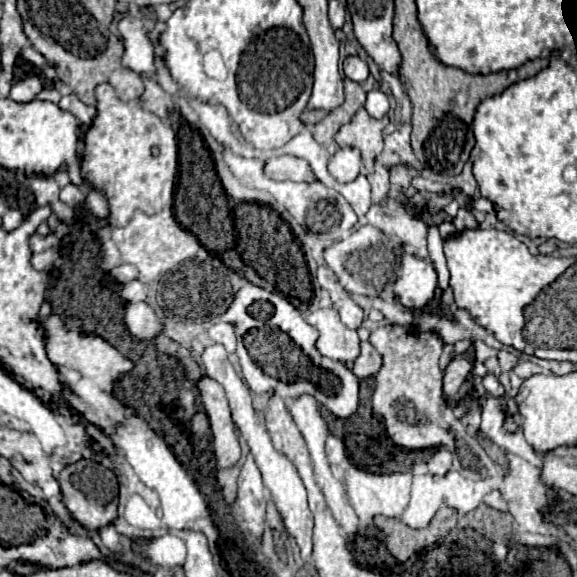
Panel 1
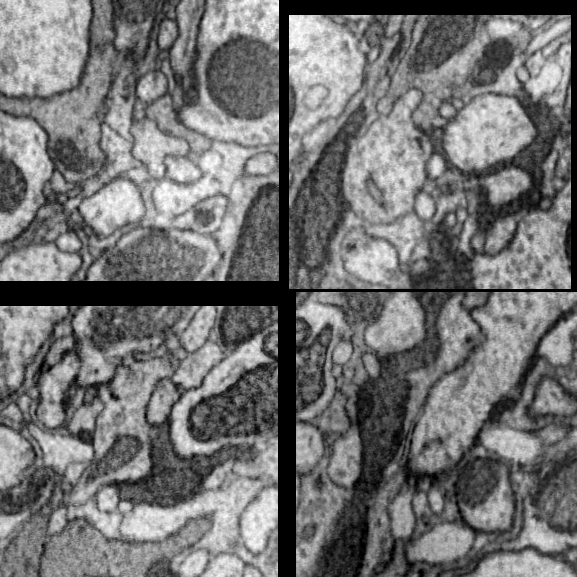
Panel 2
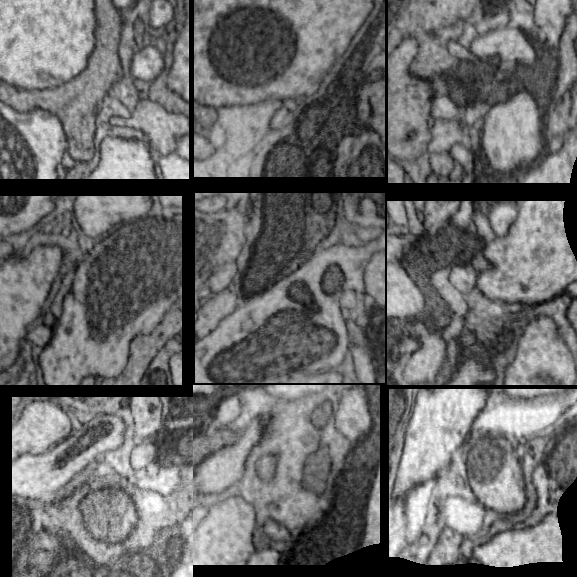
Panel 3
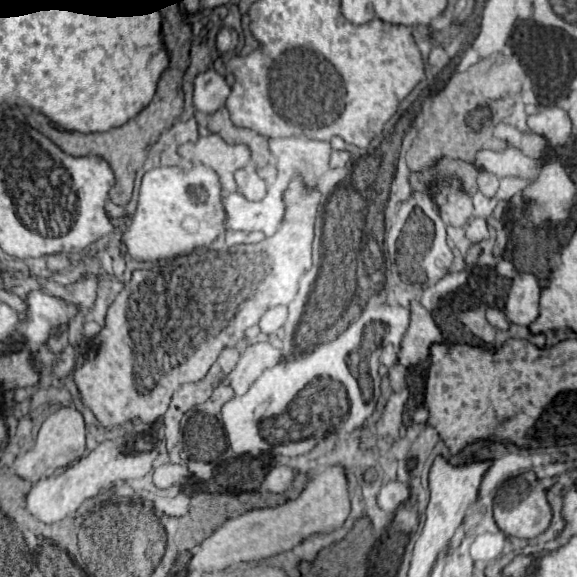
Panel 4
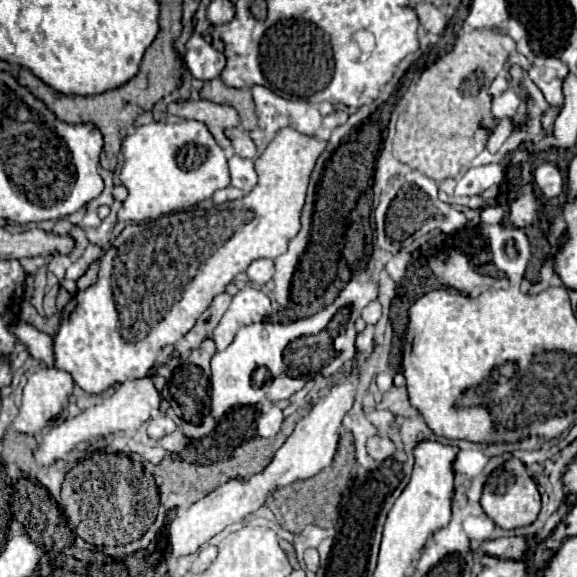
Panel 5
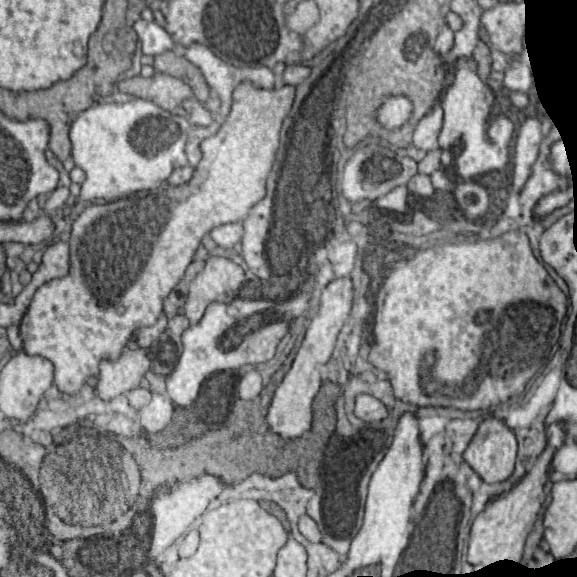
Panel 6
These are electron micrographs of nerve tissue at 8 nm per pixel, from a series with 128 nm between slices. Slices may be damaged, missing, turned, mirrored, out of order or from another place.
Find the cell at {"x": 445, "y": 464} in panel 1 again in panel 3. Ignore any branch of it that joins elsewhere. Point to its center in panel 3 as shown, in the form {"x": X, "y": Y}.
{"x": 142, "y": 454}

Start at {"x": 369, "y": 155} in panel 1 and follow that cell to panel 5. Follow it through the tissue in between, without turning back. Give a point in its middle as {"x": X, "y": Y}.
{"x": 218, "y": 118}

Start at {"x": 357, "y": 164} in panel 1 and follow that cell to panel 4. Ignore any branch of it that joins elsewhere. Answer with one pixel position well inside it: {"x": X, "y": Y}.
{"x": 250, "y": 185}

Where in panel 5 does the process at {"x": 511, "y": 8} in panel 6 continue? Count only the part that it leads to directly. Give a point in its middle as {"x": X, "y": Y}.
{"x": 549, "y": 75}

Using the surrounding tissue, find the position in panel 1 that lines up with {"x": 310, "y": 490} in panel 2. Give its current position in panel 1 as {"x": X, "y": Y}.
{"x": 258, "y": 479}

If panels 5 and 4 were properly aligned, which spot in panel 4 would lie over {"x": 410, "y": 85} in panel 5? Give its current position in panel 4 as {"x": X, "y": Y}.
{"x": 417, "y": 123}

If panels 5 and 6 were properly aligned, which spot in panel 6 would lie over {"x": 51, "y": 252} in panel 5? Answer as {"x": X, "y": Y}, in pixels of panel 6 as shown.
{"x": 14, "y": 240}

